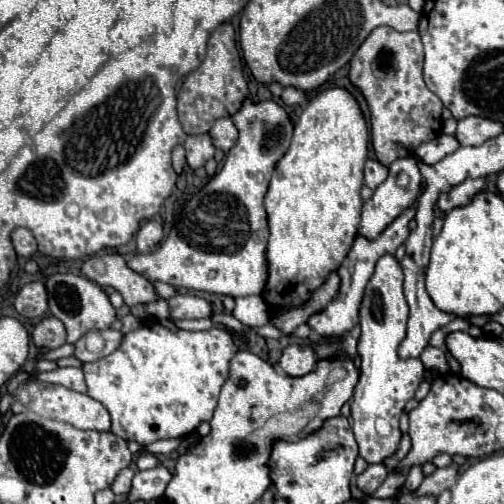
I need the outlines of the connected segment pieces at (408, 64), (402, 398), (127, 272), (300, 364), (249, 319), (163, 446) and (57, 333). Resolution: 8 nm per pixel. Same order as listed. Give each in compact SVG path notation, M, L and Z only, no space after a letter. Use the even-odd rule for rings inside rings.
M390 26L372 30L350 60L350 80L368 102L371 143L384 166L390 166L398 158L412 156L416 146L440 134L442 102L422 80L422 60L424 52L418 32L398 32Z
M384 254L376 270L366 286L364 300L360 306L360 328L362 336L358 342L358 354L362 356L360 362L360 382L352 396L352 430L356 442L360 446L360 456L368 464L380 464L384 458L392 456L400 442L398 420L404 412L404 404L414 398L416 388L424 380L424 364L418 358L400 360L398 346L406 336L406 320L408 320L408 304L402 292L402 268L392 254ZM384 418L392 426L392 434L380 438L374 430L374 420Z
M96 254L84 260L82 274L98 286L118 290L128 306L156 300L152 282L134 272L120 254Z
M288 344L282 350L278 366L288 376L304 376L308 374L316 364L316 354L308 344Z
M244 296L236 298L234 318L238 318L246 328L258 328L270 322L272 312L262 296Z
M184 437L166 439L166 440L158 440L156 442L152 442L152 444L148 444L146 446L146 450L150 452L150 454L159 455L159 454L169 454L172 451L176 450Z
M46 316L40 324L36 324L32 332L32 340L36 348L46 348L46 350L60 348L66 342L66 328L58 318Z

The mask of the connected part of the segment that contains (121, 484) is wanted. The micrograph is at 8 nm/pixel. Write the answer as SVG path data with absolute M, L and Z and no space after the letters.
M124 468L124 470L120 470L120 474L116 476L116 480L112 482L112 492L116 494L116 498L120 500L120 498L124 498L126 494L128 494L128 490L130 490L130 482L132 482L132 476L134 476L134 472L130 470L130 468Z

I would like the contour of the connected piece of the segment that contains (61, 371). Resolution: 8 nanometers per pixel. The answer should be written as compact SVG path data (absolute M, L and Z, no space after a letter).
M56 368L56 370L52 370L52 372L36 374L36 378L42 380L42 382L50 382L50 384L66 386L66 388L76 390L76 392L86 392L86 384L84 384L82 368Z

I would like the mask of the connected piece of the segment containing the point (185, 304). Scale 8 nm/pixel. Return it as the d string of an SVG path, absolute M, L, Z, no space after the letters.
M176 294L168 300L170 316L172 318L210 318L212 316L212 302L194 296L194 294Z

